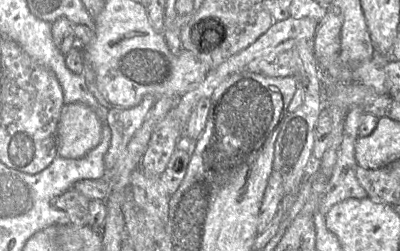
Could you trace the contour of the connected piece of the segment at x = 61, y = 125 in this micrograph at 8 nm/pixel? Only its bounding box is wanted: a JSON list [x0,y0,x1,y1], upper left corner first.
[57,103,102,158]

